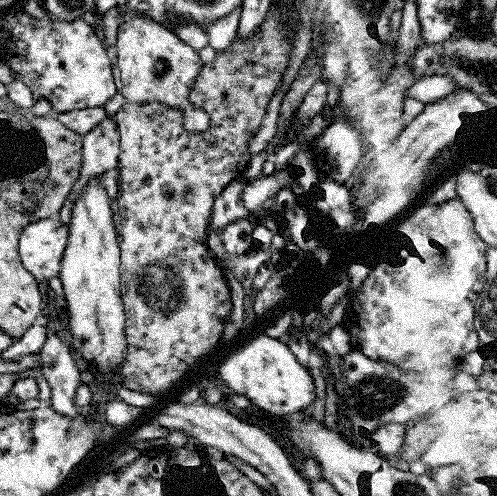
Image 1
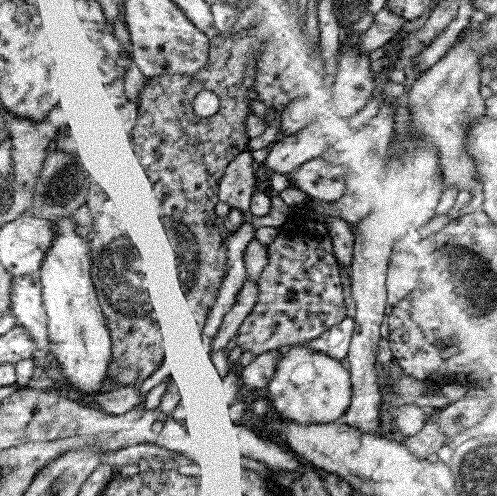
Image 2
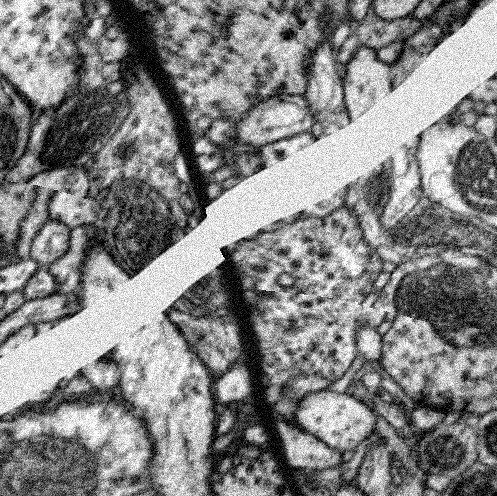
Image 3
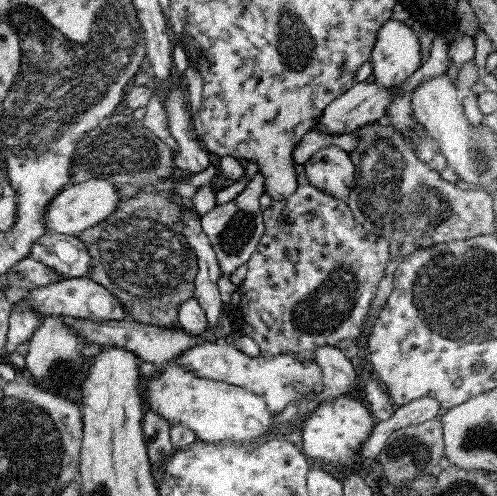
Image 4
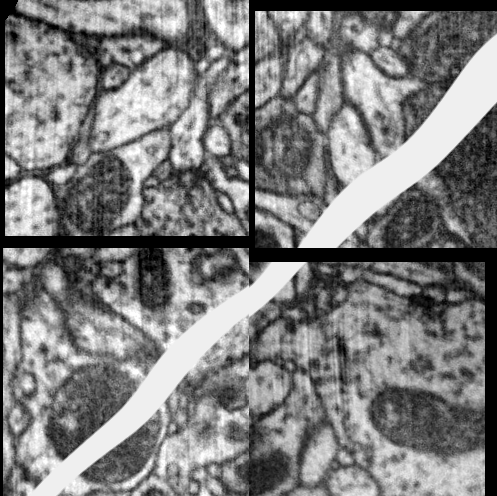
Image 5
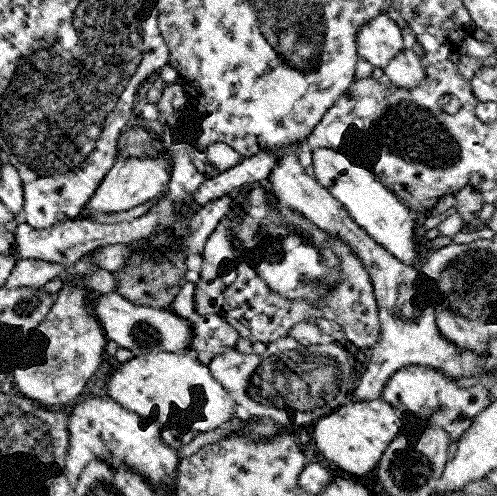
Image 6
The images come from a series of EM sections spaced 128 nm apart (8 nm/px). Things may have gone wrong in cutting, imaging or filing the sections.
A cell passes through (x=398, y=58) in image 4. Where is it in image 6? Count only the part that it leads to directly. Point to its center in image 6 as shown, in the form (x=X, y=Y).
(x=379, y=40)

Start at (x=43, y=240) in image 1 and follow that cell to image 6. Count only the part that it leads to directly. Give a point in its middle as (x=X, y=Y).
(x=129, y=184)

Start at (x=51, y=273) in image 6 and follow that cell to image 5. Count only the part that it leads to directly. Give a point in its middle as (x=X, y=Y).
(x=319, y=25)

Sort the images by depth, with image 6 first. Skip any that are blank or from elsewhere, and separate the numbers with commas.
6, 5, 4, 3, 2, 1

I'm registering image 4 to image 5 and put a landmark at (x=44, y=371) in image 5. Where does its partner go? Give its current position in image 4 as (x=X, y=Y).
(x=458, y=356)

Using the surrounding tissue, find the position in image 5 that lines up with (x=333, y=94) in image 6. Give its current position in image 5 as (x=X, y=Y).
(x=337, y=421)

